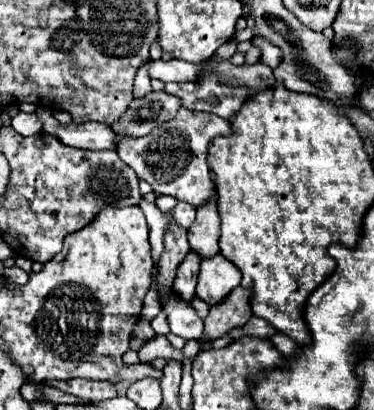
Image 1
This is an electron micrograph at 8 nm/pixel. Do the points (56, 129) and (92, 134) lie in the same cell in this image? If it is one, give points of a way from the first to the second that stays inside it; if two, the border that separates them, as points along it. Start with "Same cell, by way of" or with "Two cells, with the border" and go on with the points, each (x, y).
Same cell, by way of (74, 134)

